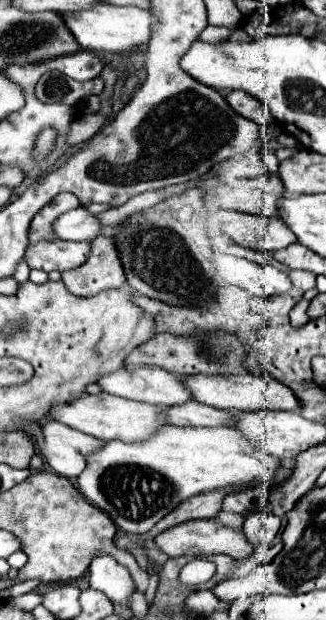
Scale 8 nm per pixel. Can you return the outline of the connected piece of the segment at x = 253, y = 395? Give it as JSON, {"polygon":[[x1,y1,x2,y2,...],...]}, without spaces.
{"polygon":[[197,374,195,378,185,378,187,386,191,386,191,394,197,402,209,404,213,408,223,410,241,410,241,412,253,412,253,410,297,410,301,406,299,398,293,394,289,386,283,386,279,380,263,374,239,374,239,376,207,376]]}

